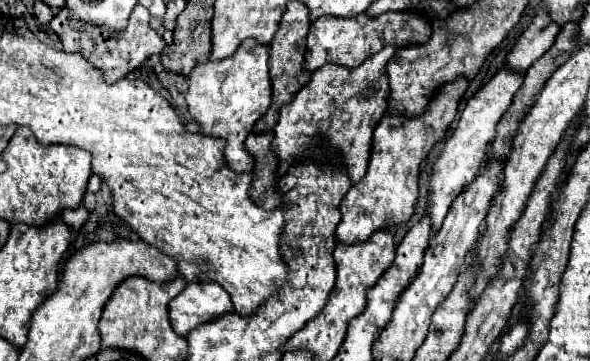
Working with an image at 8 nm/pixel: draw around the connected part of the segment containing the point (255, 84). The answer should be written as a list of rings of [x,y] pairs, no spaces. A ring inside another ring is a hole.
[[[243,40],[233,56],[227,60],[195,66],[187,80],[189,92],[185,100],[189,114],[201,124],[201,132],[225,138],[225,160],[229,168],[235,172],[249,172],[255,166],[255,158],[247,152],[245,138],[271,104],[269,46],[257,44],[257,40]]]

